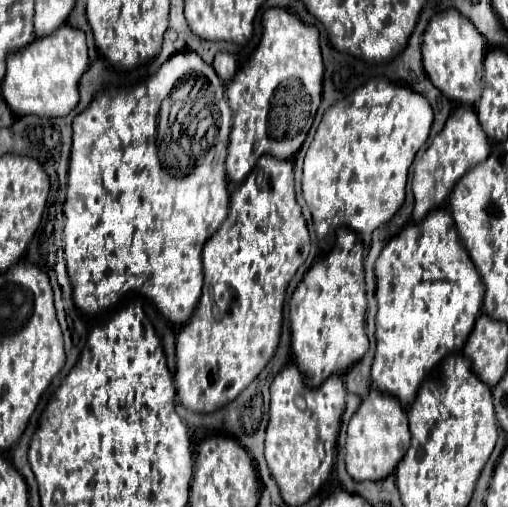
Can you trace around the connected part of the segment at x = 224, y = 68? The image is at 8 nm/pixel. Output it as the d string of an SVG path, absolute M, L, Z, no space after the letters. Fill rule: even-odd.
M219 51L215 55L215 61L213 61L213 69L217 71L217 75L223 79L223 81L231 81L235 71L237 71L237 59L235 55L227 53L227 51Z

